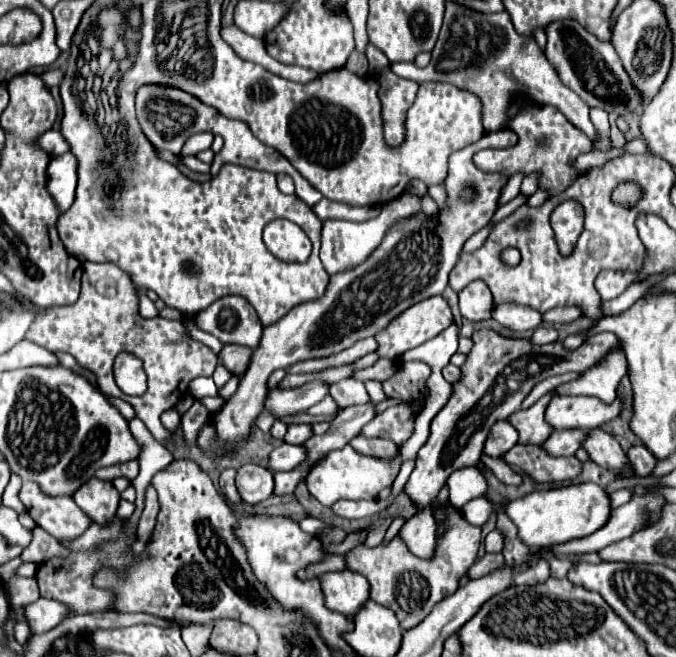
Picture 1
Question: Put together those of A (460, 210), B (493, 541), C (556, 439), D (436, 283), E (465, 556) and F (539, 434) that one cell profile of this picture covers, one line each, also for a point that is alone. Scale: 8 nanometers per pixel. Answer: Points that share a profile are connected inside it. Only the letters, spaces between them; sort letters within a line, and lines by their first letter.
A D
B
C
E
F

